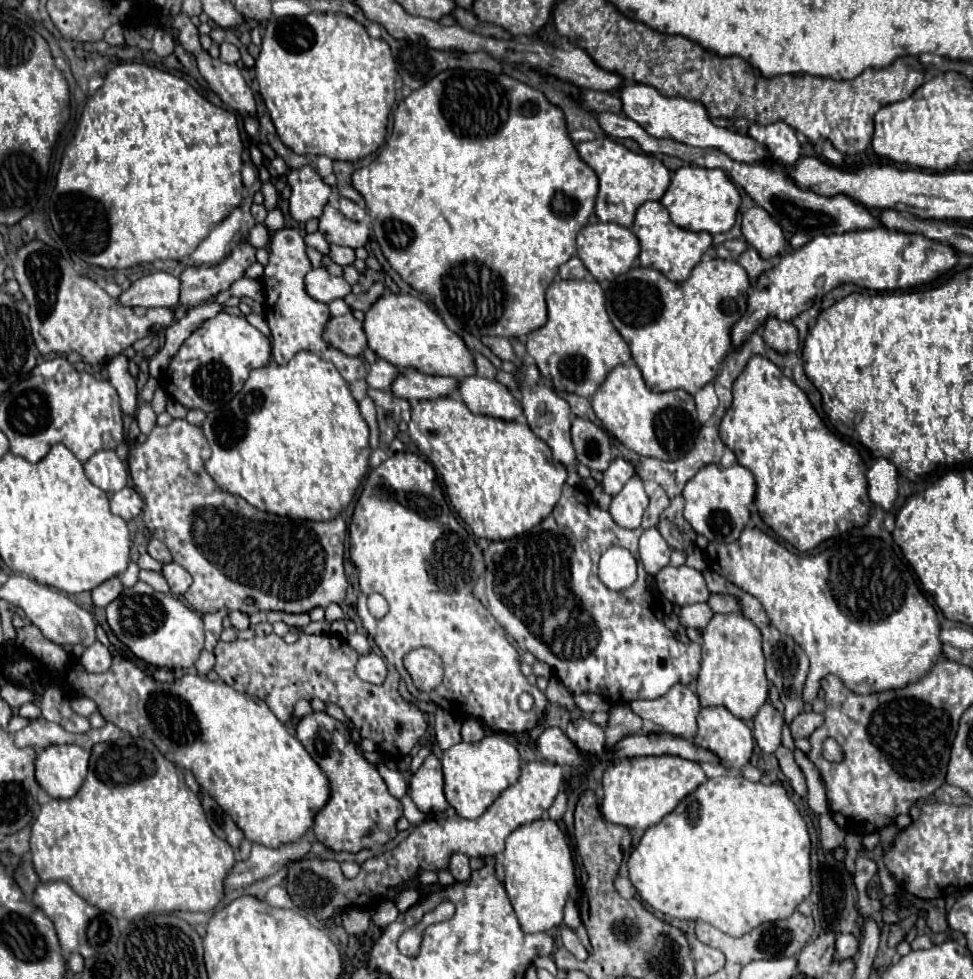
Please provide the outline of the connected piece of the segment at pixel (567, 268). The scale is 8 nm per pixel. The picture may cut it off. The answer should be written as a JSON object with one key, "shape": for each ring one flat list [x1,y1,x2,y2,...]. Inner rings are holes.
{"shape":[[573,256,563,266,559,266,559,276,561,278,571,278,571,280,581,280,581,278,587,276,587,268,583,266,583,262,577,256]]}

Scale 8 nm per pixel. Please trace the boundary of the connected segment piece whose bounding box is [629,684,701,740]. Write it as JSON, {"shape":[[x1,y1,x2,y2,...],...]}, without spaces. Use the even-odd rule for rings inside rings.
{"shape":[[675,684,665,696,655,700,633,700,631,710,645,722,653,722,665,734,681,734,693,738,697,734,697,714,701,710,699,698,683,684]]}

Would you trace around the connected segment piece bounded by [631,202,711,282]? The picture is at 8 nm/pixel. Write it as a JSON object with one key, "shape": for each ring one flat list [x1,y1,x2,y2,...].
{"shape":[[645,202,643,206,639,206,631,230,633,234,637,234,639,244,641,244,641,254,639,254,641,266,659,270,671,282,687,280,693,266,701,260,701,256,711,246,709,232,691,232,691,230,683,230,675,226,669,218,669,212,665,210,661,202]]}

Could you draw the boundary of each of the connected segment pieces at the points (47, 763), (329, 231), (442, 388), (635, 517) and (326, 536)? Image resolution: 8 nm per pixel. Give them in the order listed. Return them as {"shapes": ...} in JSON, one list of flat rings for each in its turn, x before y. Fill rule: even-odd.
{"shapes":[[[75,744,49,746,35,760,35,778,51,798,71,798,87,776,89,752]],[[329,204,323,208,323,214,319,218,319,232,327,238,327,242,349,248,365,246,369,238,369,228,365,224,345,218,337,208]],[[405,368,391,386,391,394,405,400,431,400,451,396,459,380,451,376,429,376,413,368]],[[633,476,623,486,623,490,617,496,613,496,609,514,623,528,639,528,641,516,643,516,647,504,649,504,649,498,643,490,643,482,639,476]],[[173,420,169,426,155,426,147,436,147,442,135,446,129,454,133,484,145,500,141,512,145,526,153,538,161,540,169,548,173,560,193,576,193,584,185,592,187,602,199,614,217,612,221,608,227,608,229,612,241,610,245,614,253,614,255,610,301,614,311,612,315,606,327,608,333,602,341,604,347,590,347,578,343,572,343,540,347,536,345,520,337,516,329,522,309,522,261,512,243,498,223,492,215,484,203,466,209,456,211,448,203,436,203,430,187,420],[247,596,251,596,255,604,245,604]]]}

